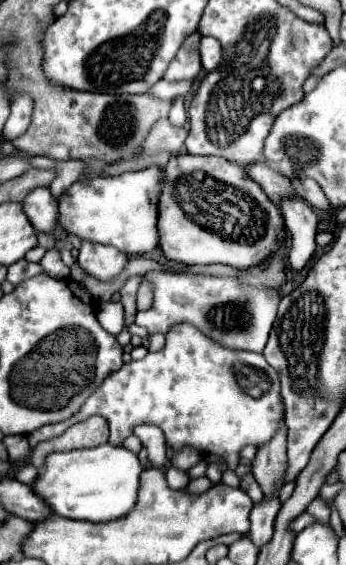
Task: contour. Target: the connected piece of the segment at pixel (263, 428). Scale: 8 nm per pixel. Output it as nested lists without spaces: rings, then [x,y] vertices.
[[[179,324],[173,326],[173,330],[167,334],[167,344],[161,352],[149,352],[143,360],[131,360],[129,364],[123,364],[123,368],[109,374],[103,380],[101,388],[97,388],[87,398],[87,402],[83,404],[77,416],[59,424],[47,424],[35,430],[33,434],[29,434],[27,440],[31,448],[35,448],[39,442],[51,440],[63,434],[75,422],[81,422],[95,414],[101,414],[109,422],[109,430],[111,430],[109,442],[115,446],[123,444],[123,440],[133,434],[133,428],[137,424],[155,424],[165,432],[167,444],[173,450],[191,446],[203,454],[219,454],[227,460],[227,464],[237,466],[239,450],[243,446],[247,444],[261,446],[263,442],[271,440],[271,434],[275,434],[275,430],[279,430],[279,422],[283,422],[283,398],[281,398],[277,372],[273,366],[267,364],[263,354],[227,350],[211,342],[207,336],[203,336],[195,326]]]

